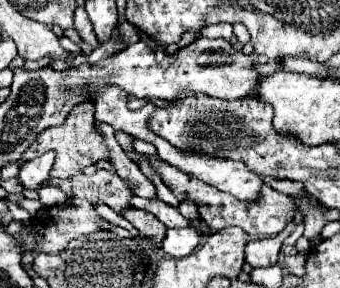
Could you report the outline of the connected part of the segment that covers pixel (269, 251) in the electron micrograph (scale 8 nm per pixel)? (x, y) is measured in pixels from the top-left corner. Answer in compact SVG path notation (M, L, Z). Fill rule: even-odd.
M289 221L287 227L273 235L273 237L265 237L265 239L251 239L245 245L245 261L251 267L269 267L277 263L279 257L279 249L283 245L283 239L289 237L289 233L295 229L295 223Z

